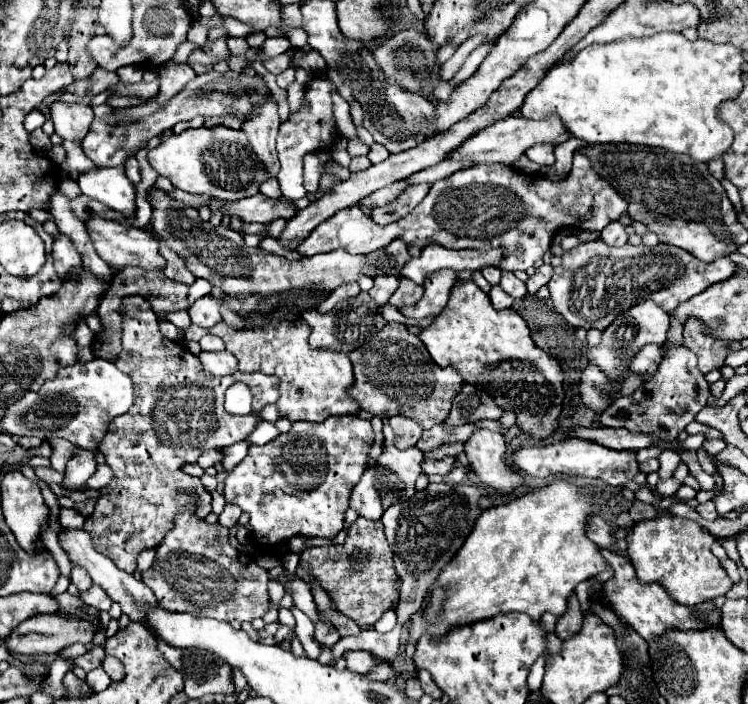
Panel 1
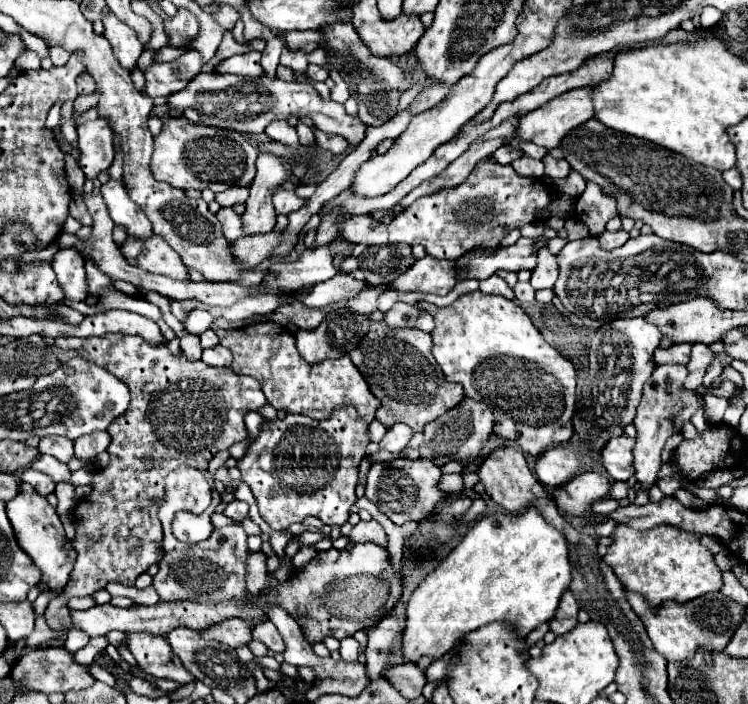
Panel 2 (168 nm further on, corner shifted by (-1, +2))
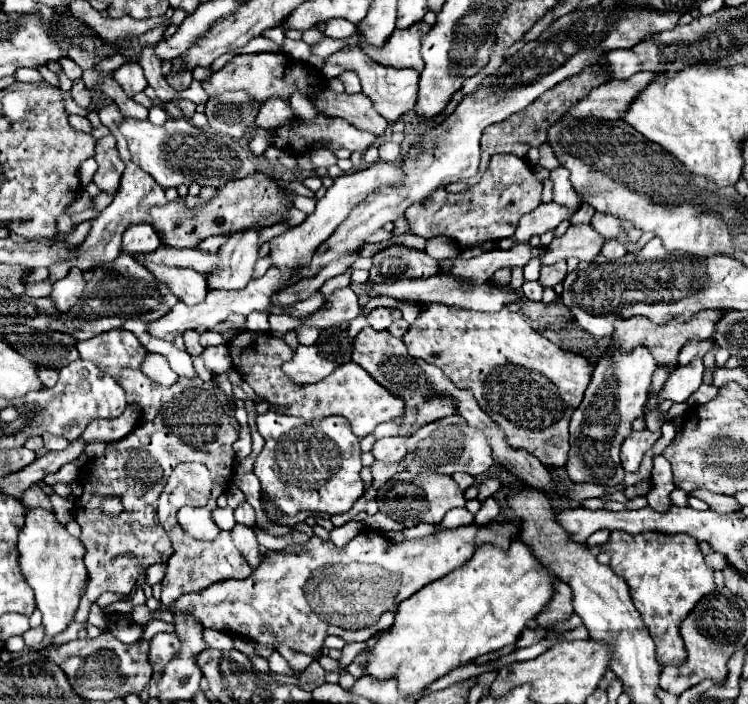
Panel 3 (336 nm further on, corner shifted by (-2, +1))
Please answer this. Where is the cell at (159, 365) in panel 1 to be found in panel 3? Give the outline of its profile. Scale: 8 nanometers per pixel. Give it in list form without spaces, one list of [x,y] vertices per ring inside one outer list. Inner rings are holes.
[[[121,330],[105,332],[105,334],[99,334],[99,336],[93,336],[91,340],[77,342],[75,348],[77,348],[77,352],[83,360],[91,360],[95,366],[103,368],[109,376],[113,376],[117,380],[117,384],[127,392],[127,402],[135,404],[141,410],[141,416],[143,416],[141,424],[131,434],[127,434],[119,442],[109,442],[105,454],[101,458],[89,460],[89,466],[85,464],[79,472],[79,480],[83,484],[83,494],[79,498],[79,504],[75,502],[75,520],[81,526],[79,540],[83,542],[83,546],[87,550],[85,552],[87,584],[83,586],[83,596],[81,596],[79,608],[75,612],[75,622],[85,624],[91,604],[103,592],[113,592],[113,594],[121,594],[121,596],[131,594],[137,578],[151,564],[167,562],[169,556],[173,554],[171,540],[169,540],[167,532],[163,530],[163,526],[159,524],[159,520],[155,516],[157,498],[159,498],[159,494],[163,490],[163,484],[165,484],[167,476],[171,474],[171,470],[181,462],[201,462],[201,464],[205,464],[211,472],[211,478],[213,478],[213,500],[215,500],[219,494],[223,494],[227,490],[227,486],[231,482],[233,464],[235,464],[235,456],[233,456],[231,446],[239,438],[239,432],[229,422],[229,410],[231,410],[233,402],[225,396],[225,392],[219,388],[215,378],[211,382],[205,382],[199,376],[179,378],[171,386],[161,386],[161,384],[149,380],[141,372],[141,364],[147,356],[147,350],[139,344],[139,340],[131,332],[121,332]],[[185,424],[193,424],[193,428],[187,434],[185,434]],[[105,498],[119,498],[121,504],[123,504],[123,512],[119,516],[107,516],[101,510],[101,502]]]

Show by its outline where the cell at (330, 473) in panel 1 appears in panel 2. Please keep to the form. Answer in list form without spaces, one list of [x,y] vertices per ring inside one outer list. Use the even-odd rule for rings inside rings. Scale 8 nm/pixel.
[[[352,407],[334,409],[328,419],[320,421],[306,415],[286,415],[274,421],[264,419],[260,435],[250,451],[238,459],[238,469],[256,497],[260,515],[272,529],[288,529],[292,523],[300,523],[310,515],[322,519],[326,525],[344,525],[350,517],[350,507],[356,503],[354,489],[358,483],[358,465],[366,457],[368,443],[368,425],[354,415]]]

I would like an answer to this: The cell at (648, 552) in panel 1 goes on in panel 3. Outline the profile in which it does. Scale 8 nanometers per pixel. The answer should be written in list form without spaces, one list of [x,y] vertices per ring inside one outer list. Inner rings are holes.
[[[613,530],[601,550],[611,556],[611,568],[629,584],[635,608],[653,634],[657,660],[661,664],[681,664],[687,654],[679,636],[679,622],[705,594],[715,590],[715,570],[705,564],[699,542],[685,534],[645,532],[633,536],[623,530]]]

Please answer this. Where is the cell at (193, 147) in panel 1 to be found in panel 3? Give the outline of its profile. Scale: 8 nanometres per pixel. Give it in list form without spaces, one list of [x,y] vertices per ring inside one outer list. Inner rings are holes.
[[[127,118],[119,124],[119,130],[129,142],[131,160],[139,164],[147,174],[151,174],[153,180],[163,188],[173,188],[181,184],[221,188],[227,180],[245,178],[257,172],[253,162],[255,156],[251,154],[247,144],[231,136],[219,136],[219,134],[211,134],[207,130],[195,128],[185,118],[179,118],[179,120],[171,118],[161,126],[155,126],[149,120]]]

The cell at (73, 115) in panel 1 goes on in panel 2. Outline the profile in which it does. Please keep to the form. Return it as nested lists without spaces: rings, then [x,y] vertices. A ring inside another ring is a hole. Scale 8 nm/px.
[[[104,119],[80,123],[78,125],[78,149],[82,151],[80,167],[88,179],[96,179],[100,171],[108,171],[114,161],[114,133],[110,131],[108,123]]]

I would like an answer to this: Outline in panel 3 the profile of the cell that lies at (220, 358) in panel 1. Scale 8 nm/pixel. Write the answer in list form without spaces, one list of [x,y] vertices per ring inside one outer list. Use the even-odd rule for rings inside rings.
[[[225,344],[221,346],[215,346],[215,348],[205,348],[203,350],[203,360],[205,360],[205,368],[217,376],[217,374],[223,374],[227,372],[233,364],[231,364],[231,358],[229,358],[229,350]]]

